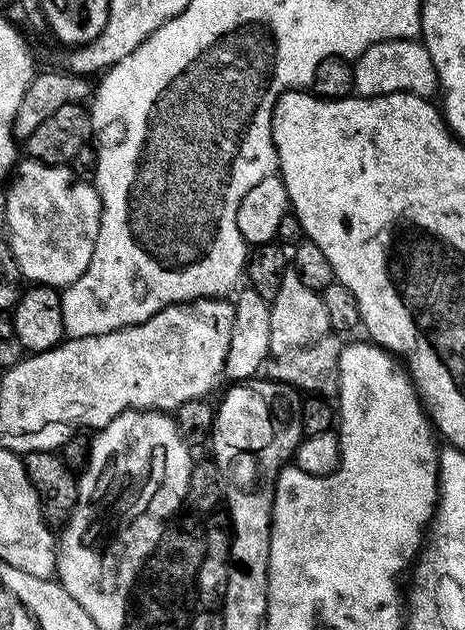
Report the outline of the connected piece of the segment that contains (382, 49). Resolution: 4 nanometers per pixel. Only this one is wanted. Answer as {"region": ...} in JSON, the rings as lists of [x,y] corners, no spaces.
{"region":[[[393,38],[390,42],[376,42],[357,57],[352,68],[353,89],[363,98],[374,98],[380,94],[433,96],[439,90],[435,64],[424,44],[417,40]]]}

